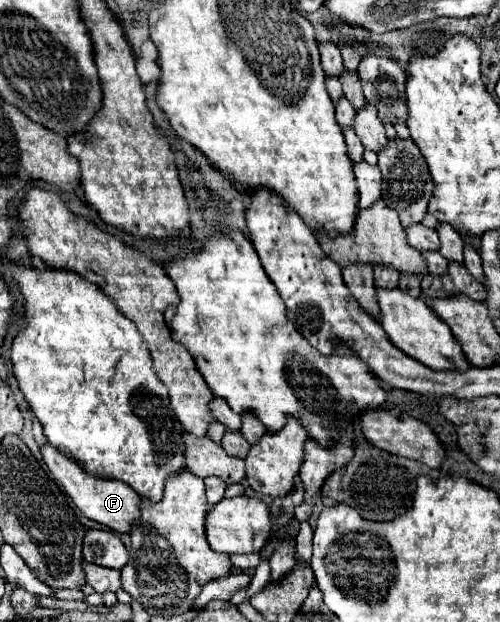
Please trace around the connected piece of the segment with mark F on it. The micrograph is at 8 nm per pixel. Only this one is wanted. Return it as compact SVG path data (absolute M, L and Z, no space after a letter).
M50 442L40 446L40 452L42 452L44 464L52 472L52 476L62 482L66 494L82 510L84 516L88 516L90 520L96 520L96 522L100 522L116 532L128 532L130 524L138 522L138 504L140 504L138 494L132 488L128 488L124 482L110 480L110 478L98 478L98 476L88 474L86 470L80 468L78 462L64 456L58 448L54 450L54 446Z

